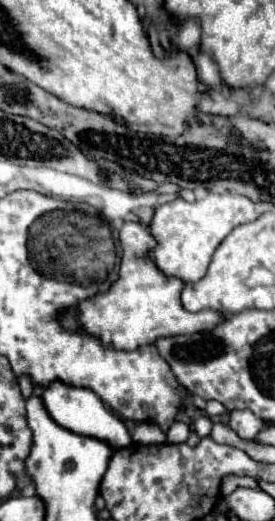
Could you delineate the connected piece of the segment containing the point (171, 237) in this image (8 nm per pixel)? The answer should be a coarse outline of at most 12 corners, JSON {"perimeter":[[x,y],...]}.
{"perimeter":[[238,194],[182,198],[154,210],[146,258],[198,282],[214,250],[258,218]]}

